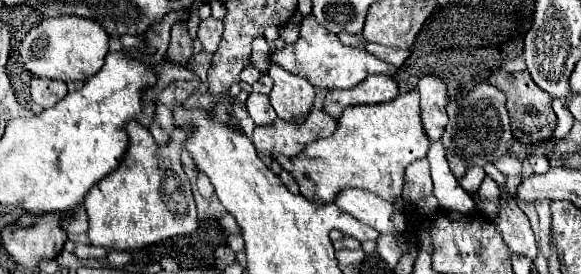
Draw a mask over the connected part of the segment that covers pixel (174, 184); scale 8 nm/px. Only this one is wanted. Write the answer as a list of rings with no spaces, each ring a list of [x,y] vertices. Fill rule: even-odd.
[[[128,121],[126,133],[130,145],[122,163],[100,183],[96,183],[84,199],[90,221],[90,243],[112,251],[126,251],[196,231],[198,217],[192,187],[180,161],[182,143],[190,134],[190,127],[176,128],[170,143],[166,145],[158,145],[150,131],[138,121]]]

